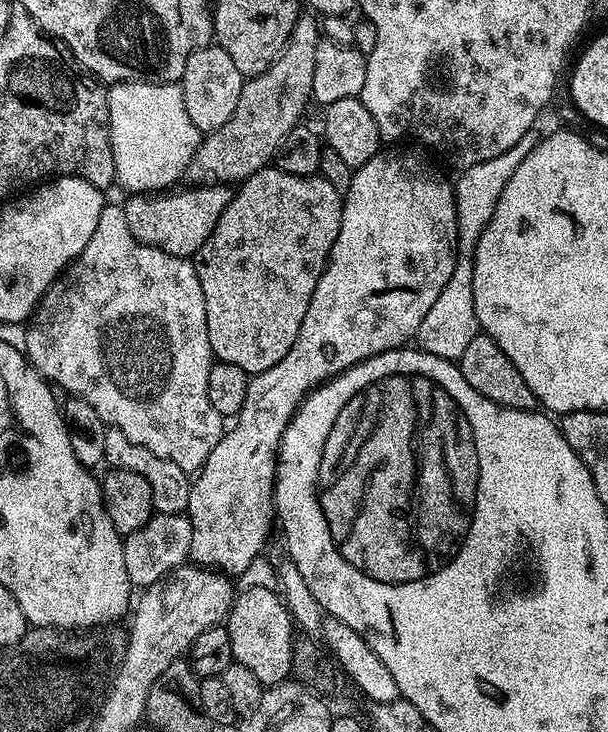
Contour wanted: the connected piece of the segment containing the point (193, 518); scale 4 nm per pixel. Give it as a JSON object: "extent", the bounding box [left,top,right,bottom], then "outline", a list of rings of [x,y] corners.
{"extent":[186,152,456,574],"outline":[[[377,152],[370,162],[355,169],[348,191],[343,193],[344,209],[342,210],[342,226],[338,230],[338,238],[330,250],[328,265],[324,267],[322,278],[318,278],[318,286],[314,286],[314,298],[310,298],[310,307],[306,310],[306,318],[302,320],[302,330],[298,330],[298,338],[294,338],[294,346],[290,346],[290,354],[278,362],[278,366],[270,366],[270,370],[257,372],[248,381],[246,390],[246,402],[242,402],[242,410],[231,421],[230,427],[225,431],[224,437],[210,450],[210,458],[206,458],[204,467],[191,481],[190,502],[186,513],[190,526],[192,527],[192,541],[188,551],[191,563],[221,570],[226,574],[239,574],[245,571],[252,559],[261,555],[265,550],[264,543],[274,528],[274,517],[276,516],[276,466],[280,443],[284,438],[284,432],[288,424],[295,416],[296,411],[308,398],[308,393],[316,391],[321,384],[327,384],[335,376],[340,375],[345,368],[353,368],[354,365],[362,363],[383,352],[389,352],[395,348],[405,347],[415,337],[417,330],[422,326],[422,318],[430,314],[430,306],[434,306],[434,298],[442,294],[442,286],[450,282],[450,274],[454,274],[456,265],[456,194],[451,179],[447,180],[440,172],[435,172],[424,160],[416,156],[407,156],[404,152]]]}

